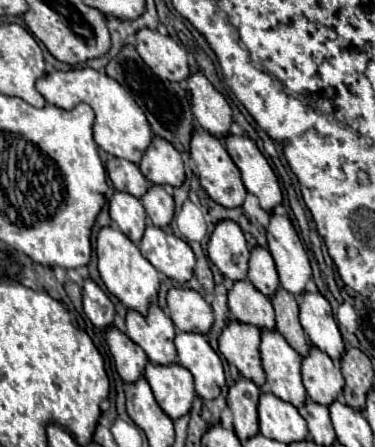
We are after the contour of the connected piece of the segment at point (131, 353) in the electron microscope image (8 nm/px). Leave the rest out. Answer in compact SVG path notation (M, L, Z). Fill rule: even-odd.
M118 328L106 330L106 342L110 348L110 354L116 364L118 376L126 382L132 384L138 378L142 378L142 372L148 364L148 358L140 346L130 342L126 334L122 334Z

